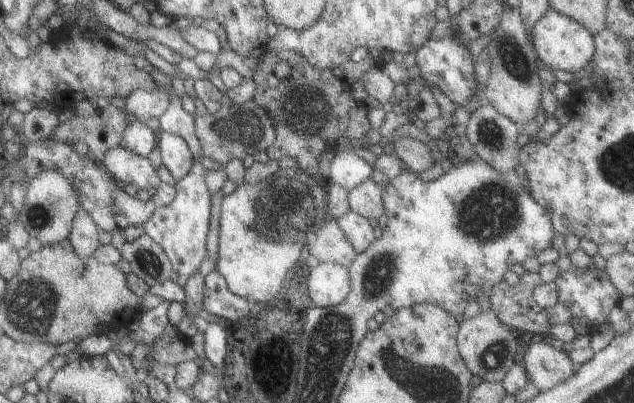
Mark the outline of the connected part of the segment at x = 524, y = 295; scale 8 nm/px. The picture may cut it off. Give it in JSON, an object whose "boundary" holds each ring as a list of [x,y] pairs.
{"boundary":[[[525,271],[519,276],[519,282],[509,286],[504,281],[495,284],[486,292],[491,303],[490,308],[496,313],[496,318],[509,330],[538,333],[545,337],[548,334],[551,325],[546,320],[546,310],[540,308],[532,300],[532,291],[535,286],[540,284],[536,272]]]}

